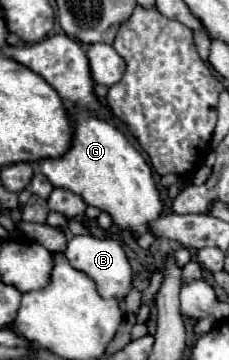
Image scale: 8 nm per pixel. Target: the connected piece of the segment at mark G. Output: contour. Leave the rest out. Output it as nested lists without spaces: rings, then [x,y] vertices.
[[[74,109],[72,115],[74,115],[74,141],[72,141],[70,151],[66,155],[62,155],[60,159],[42,159],[40,161],[42,173],[48,177],[48,181],[54,187],[68,189],[68,191],[80,195],[86,205],[98,207],[100,211],[108,213],[112,217],[112,221],[122,231],[130,231],[134,239],[142,237],[144,233],[152,233],[150,223],[162,215],[164,203],[162,203],[160,191],[156,187],[156,181],[152,179],[152,169],[146,163],[146,159],[128,143],[124,133],[118,131],[114,125],[110,125],[82,109]]]

